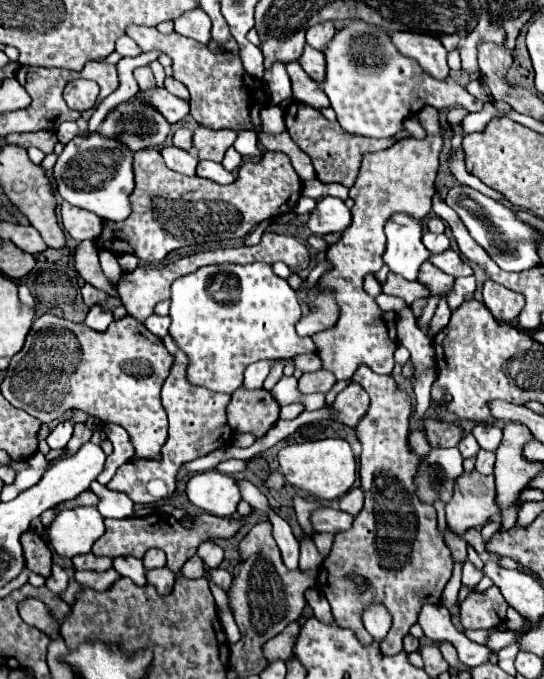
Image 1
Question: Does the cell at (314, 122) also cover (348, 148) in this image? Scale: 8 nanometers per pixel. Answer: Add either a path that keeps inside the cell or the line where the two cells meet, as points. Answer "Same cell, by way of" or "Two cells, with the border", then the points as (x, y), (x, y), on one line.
Same cell, by way of (334, 137)

